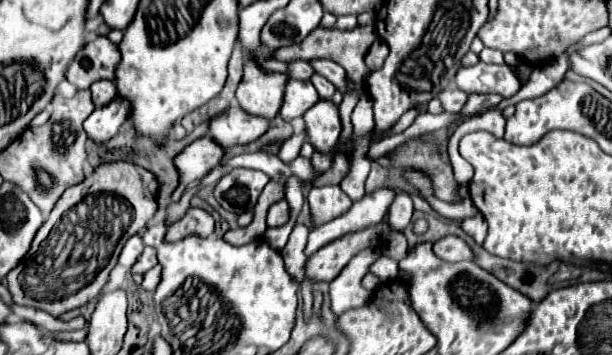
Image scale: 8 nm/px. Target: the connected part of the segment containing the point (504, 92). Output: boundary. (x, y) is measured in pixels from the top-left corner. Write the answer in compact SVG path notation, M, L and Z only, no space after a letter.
M482 61L472 67L460 67L454 83L466 93L500 93L502 97L512 97L522 87L508 65L486 65Z

